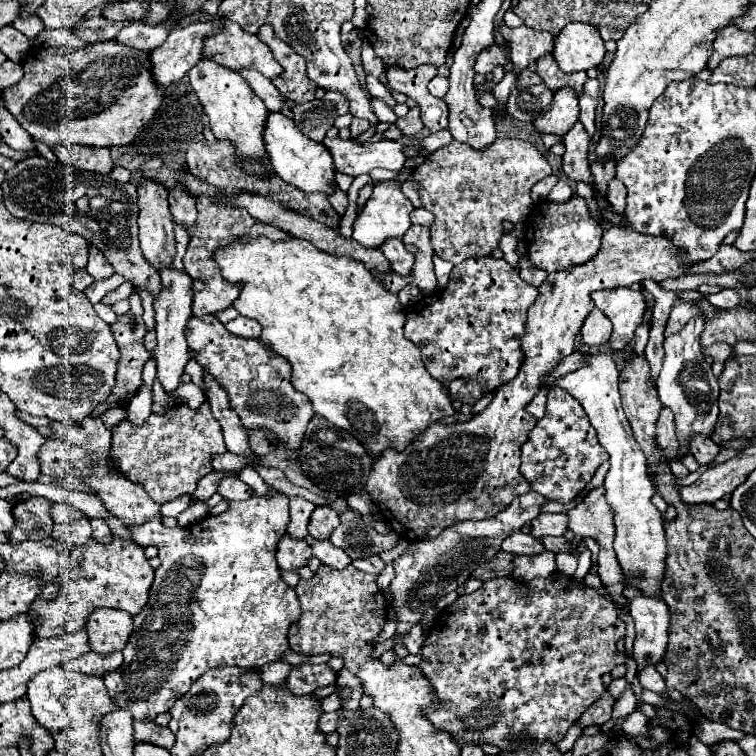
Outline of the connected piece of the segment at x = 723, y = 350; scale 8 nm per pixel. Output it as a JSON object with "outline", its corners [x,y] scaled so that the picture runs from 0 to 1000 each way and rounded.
{"outline":[[[946,454],[946,456],[931,460],[929,468],[931,472],[938,470],[943,472],[943,483],[940,483],[940,488],[943,488],[943,496],[948,499],[951,493],[956,493],[959,475],[970,470],[970,462],[967,462],[962,454]]]}

